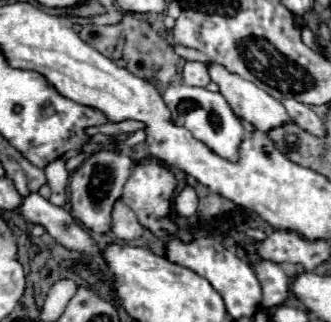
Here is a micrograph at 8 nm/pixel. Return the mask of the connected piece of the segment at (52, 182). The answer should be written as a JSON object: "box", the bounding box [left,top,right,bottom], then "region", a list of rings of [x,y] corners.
{"box":[45,160,69,206],"region":[[[55,160],[55,162],[47,164],[45,176],[47,176],[47,184],[51,188],[49,202],[55,204],[55,206],[63,206],[65,204],[65,186],[67,186],[67,180],[69,180],[69,172],[65,170],[65,162]]]}

